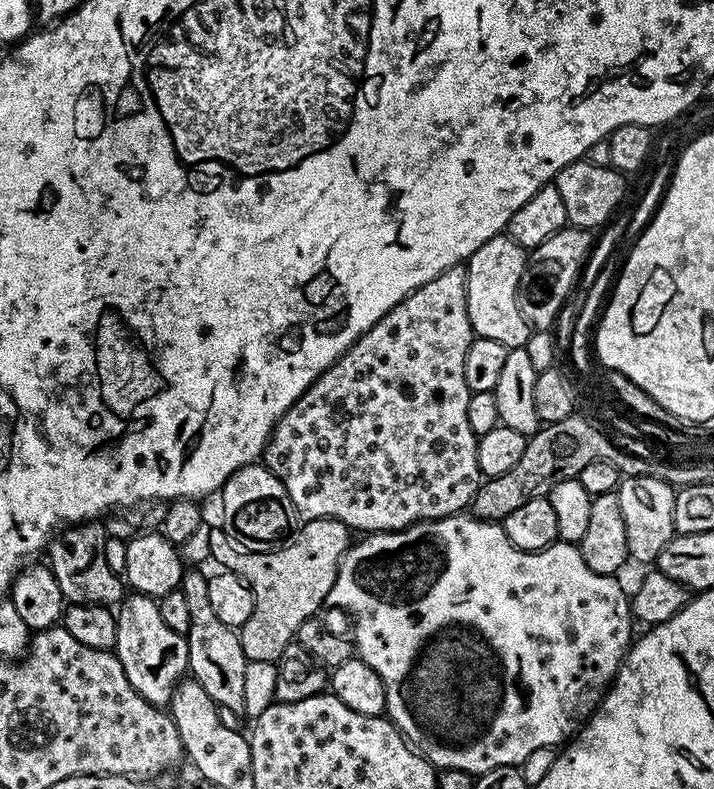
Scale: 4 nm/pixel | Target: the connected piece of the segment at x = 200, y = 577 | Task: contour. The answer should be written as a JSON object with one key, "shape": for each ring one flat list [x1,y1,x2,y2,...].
{"shape":[[200,570,185,571,180,580,179,591,186,598,186,606,190,610,190,630,186,633,188,638,188,672,191,679,203,686,206,694,214,698,214,702,226,710,234,710,240,714,244,711,244,687,246,679,246,666,248,655,240,641,240,633,235,628,226,626,214,614,210,603,210,586,208,576]]}

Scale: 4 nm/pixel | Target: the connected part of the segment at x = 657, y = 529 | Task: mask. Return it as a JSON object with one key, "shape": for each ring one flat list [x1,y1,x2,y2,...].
{"shape":[[624,476,616,491,622,518,626,521,626,546,633,561,651,565,662,554,666,542,677,535,674,526,674,502,677,489,662,478,654,476]]}

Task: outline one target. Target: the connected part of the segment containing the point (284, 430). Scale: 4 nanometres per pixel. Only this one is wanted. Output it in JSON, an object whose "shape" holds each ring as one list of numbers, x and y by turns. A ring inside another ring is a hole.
{"shape":[[457,266,446,270,442,274,438,274,438,278,434,278,430,282,426,282,418,290,414,290,403,300,398,302,398,306,394,306,383,316,378,322,374,322,374,326,370,326,370,330,366,330,359,336,354,343,343,352,331,365,322,373,317,380,309,386,294,402,294,406,290,406,290,410,286,410,286,414,282,414,282,418,274,426,272,437,268,439,262,453,262,463,264,467,269,468,274,474,274,478,278,478,282,482,282,486,286,486,286,494,290,494,290,502,294,502,296,507,296,515,301,521,305,520,337,520,347,526,349,530,356,534,371,534,374,532,397,532,403,528,410,527,411,524,417,524,423,520,437,520,438,518,446,518,463,513,465,509,471,505,472,500,476,497,476,492,480,489,482,483,482,473,478,466,478,450,476,449,478,437,474,430,470,430,470,418,468,417,468,407,470,406,470,398,472,391,466,386,466,358,470,354,470,346,474,339,474,333,470,326,470,314,466,310,466,274,464,268]]}

